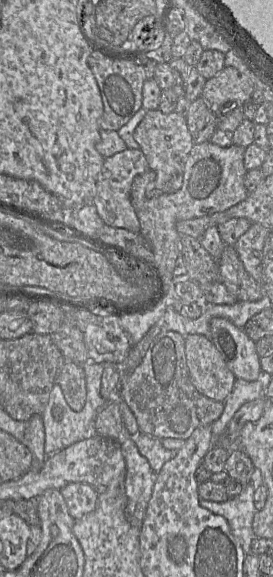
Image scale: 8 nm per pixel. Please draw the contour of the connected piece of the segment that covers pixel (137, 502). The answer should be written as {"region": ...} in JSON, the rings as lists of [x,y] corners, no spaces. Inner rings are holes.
{"region":[[[122,421],[122,436],[117,440],[121,446],[126,463],[124,477],[127,505],[125,515],[129,523],[136,527],[142,527],[143,519],[151,498],[156,475],[150,467],[147,459],[140,454],[133,436],[124,433]]]}

